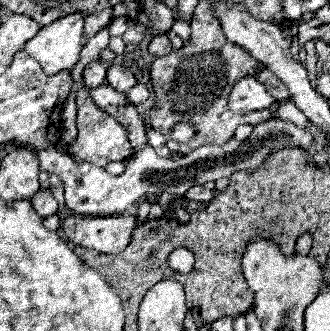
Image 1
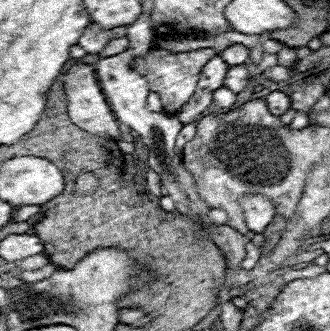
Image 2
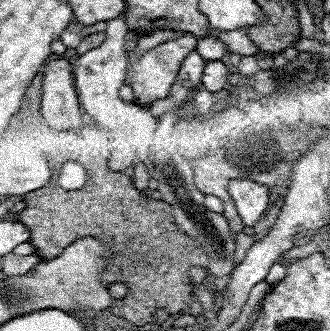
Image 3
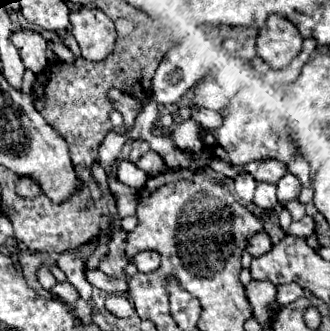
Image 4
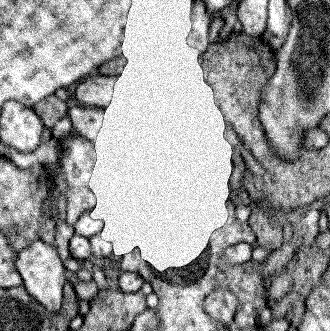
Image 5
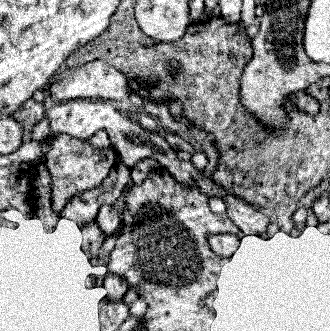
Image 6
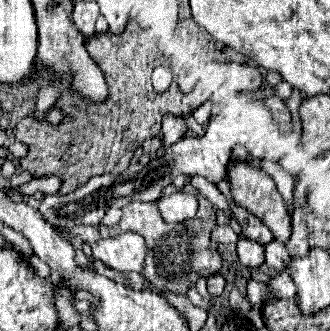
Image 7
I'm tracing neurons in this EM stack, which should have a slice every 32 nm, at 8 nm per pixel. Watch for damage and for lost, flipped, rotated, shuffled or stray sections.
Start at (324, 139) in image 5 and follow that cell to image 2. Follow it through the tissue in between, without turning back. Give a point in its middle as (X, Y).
(135, 316)

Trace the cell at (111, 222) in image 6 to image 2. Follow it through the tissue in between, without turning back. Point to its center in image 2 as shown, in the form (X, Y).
(225, 97)

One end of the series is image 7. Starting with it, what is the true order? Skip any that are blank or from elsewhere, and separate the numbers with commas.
7, 3, 1, 2, 6, 5, 4

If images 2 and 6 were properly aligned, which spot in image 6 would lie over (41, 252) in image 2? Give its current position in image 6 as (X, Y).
(237, 20)

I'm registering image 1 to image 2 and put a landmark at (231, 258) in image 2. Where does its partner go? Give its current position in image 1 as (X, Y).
(290, 137)

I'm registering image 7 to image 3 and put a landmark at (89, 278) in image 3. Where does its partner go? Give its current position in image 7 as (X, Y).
(67, 87)

